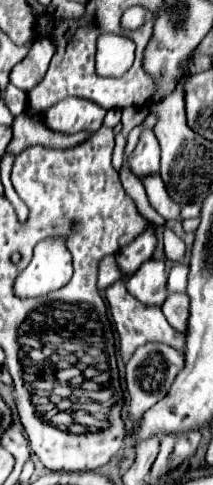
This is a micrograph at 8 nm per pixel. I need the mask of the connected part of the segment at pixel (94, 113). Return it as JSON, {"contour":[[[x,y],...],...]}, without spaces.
{"contour":[[[65,98],[45,112],[45,124],[51,130],[65,134],[73,134],[79,130],[95,132],[103,126],[103,118],[105,108],[81,98]]]}

